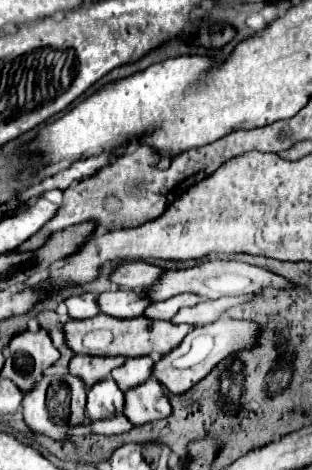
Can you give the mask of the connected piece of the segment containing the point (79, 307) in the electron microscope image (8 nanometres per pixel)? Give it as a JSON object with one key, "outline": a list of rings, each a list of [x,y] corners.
{"outline":[[[92,293],[70,297],[64,303],[68,307],[70,319],[90,319],[98,313],[96,311],[96,295],[92,295]]]}

